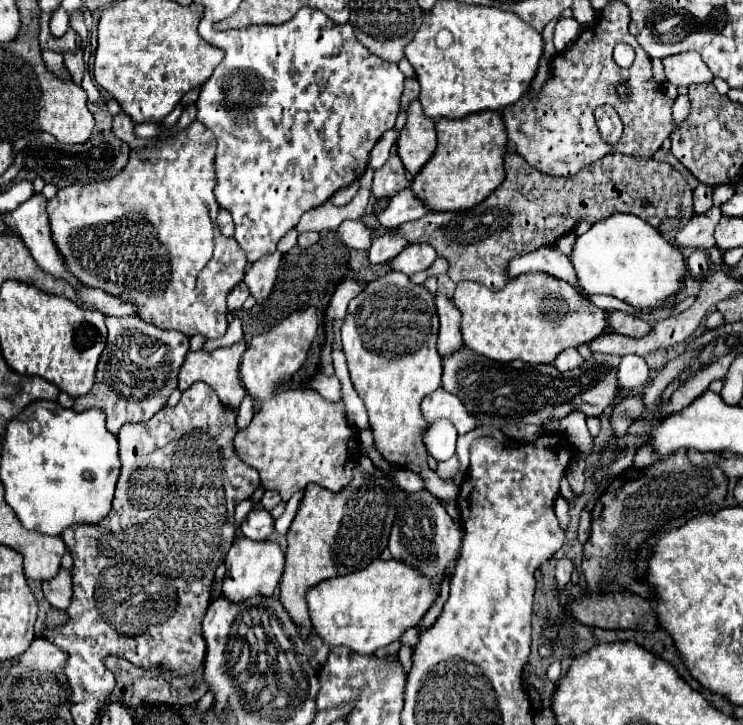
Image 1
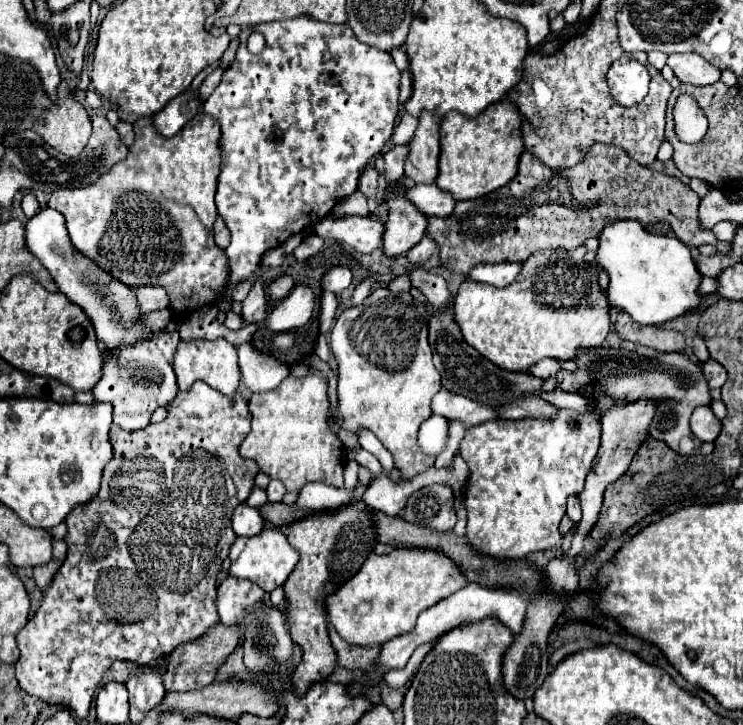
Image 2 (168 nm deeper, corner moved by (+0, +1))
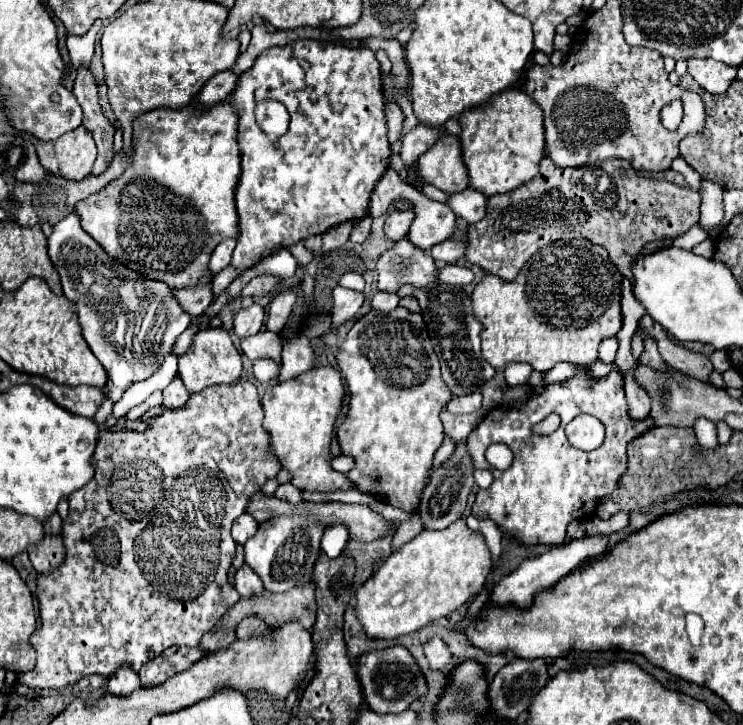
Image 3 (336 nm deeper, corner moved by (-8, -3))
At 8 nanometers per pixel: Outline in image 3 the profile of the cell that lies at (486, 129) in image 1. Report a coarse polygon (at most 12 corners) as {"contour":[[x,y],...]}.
{"contour":[[524,90],[460,114],[470,188],[538,174],[544,114]]}

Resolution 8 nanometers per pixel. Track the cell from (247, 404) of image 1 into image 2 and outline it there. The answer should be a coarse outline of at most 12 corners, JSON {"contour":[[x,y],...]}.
{"contour":[[252,344],[238,348],[244,386],[252,394],[278,388],[288,366],[260,354]]}

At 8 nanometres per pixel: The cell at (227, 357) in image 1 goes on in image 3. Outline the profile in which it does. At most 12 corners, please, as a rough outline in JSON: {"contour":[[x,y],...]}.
{"contour":[[224,328],[196,334],[178,360],[190,392],[234,384],[242,358]]}

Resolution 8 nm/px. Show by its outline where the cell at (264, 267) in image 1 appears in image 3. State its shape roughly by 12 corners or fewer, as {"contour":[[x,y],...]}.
{"contour":[[260,304],[234,314],[238,338],[254,336],[264,326]]}

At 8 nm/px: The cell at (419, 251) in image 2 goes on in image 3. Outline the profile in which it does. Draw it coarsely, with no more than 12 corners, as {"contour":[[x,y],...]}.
{"contour":[[444,240],[432,248],[432,258],[456,264],[466,256],[466,242]]}

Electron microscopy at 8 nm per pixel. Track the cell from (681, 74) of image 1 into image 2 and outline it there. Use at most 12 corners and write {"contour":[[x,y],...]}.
{"contour":[[692,52],[670,54],[666,64],[686,84],[708,86],[720,70]]}

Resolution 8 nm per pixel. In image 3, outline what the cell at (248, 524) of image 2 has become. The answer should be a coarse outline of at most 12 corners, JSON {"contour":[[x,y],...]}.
{"contour":[[250,514],[236,518],[232,538],[244,544],[258,530],[258,522]]}

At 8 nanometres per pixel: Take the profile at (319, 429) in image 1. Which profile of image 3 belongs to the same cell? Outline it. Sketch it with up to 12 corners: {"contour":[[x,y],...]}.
{"contour":[[320,366],[264,392],[264,428],[308,492],[350,490],[330,468],[342,374]]}

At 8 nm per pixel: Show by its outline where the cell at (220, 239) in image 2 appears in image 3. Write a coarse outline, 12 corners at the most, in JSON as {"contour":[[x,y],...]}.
{"contour":[[226,238],[212,252],[208,270],[216,276],[230,264],[236,240]]}

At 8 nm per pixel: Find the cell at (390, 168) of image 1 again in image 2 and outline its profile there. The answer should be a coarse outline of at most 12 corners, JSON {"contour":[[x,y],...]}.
{"contour":[[394,146],[384,154],[386,182],[404,176],[408,146]]}

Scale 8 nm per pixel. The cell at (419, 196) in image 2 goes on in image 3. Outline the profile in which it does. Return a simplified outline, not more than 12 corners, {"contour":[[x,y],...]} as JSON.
{"contour":[[474,188],[452,194],[448,206],[474,224],[486,216],[488,196]]}

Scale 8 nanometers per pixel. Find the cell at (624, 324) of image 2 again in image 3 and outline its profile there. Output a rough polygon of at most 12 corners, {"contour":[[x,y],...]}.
{"contour":[[658,338],[662,360],[674,370],[710,382],[708,356]]}

